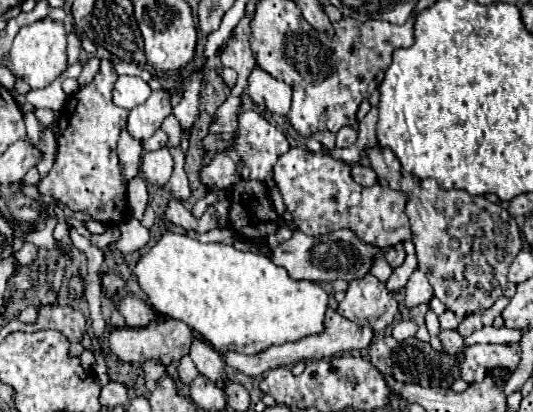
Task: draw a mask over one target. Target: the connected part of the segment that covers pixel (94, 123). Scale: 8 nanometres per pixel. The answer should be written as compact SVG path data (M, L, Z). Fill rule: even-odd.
M101 60L101 70L91 84L79 88L69 96L67 104L59 112L57 120L57 158L51 172L41 178L41 194L53 196L69 206L73 212L83 210L103 224L121 224L129 216L127 208L127 188L121 176L121 166L117 160L117 138L127 124L129 110L119 108L111 100L117 74L113 62Z

